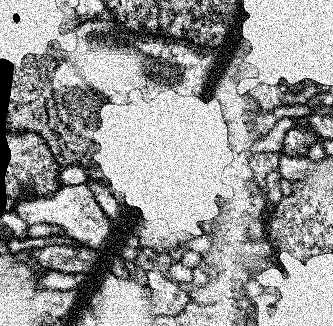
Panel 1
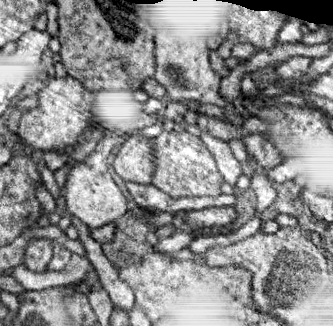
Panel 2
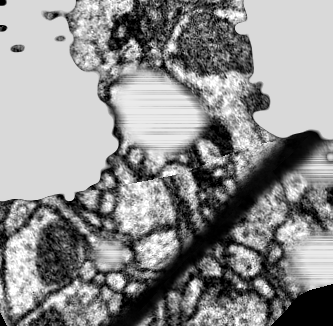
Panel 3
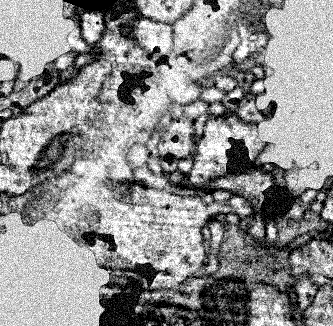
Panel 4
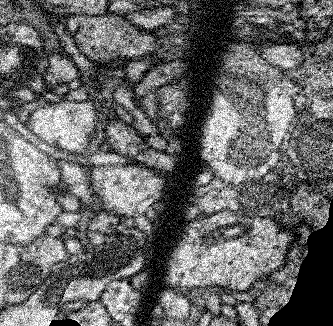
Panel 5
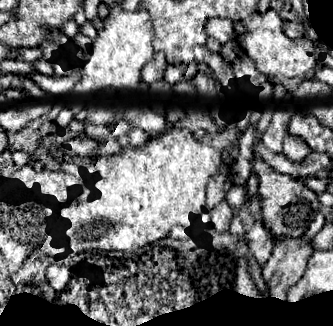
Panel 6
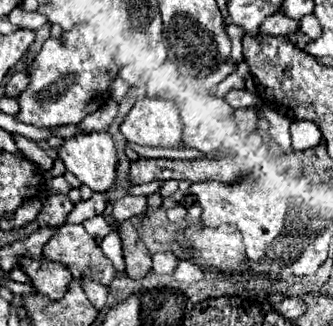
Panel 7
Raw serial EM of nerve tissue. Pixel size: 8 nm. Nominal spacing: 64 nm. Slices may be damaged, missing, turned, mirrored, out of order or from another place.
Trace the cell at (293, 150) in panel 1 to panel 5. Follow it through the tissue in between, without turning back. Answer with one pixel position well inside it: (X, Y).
(61, 69)

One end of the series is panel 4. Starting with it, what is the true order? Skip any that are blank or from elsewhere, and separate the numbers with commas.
4, 5, 7, 3, 2, 6, 1

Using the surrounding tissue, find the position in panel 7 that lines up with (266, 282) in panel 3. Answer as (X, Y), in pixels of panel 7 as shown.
(25, 233)

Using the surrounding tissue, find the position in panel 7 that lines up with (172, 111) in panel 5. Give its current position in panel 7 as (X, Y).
(163, 220)

